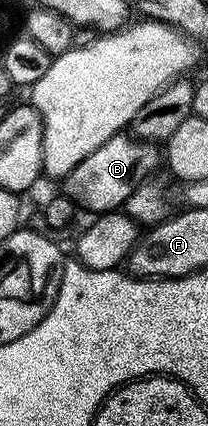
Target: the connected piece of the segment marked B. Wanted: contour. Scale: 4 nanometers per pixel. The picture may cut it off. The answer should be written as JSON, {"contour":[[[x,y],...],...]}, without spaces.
{"contour":[[[126,133],[108,138],[90,157],[84,157],[68,175],[63,176],[64,187],[62,187],[62,193],[75,203],[77,208],[92,211],[91,213],[96,215],[119,210],[137,186],[150,177],[148,175],[157,167],[159,159],[161,162],[162,157],[161,154],[159,157],[158,151],[159,148],[155,144],[145,143]]]}

